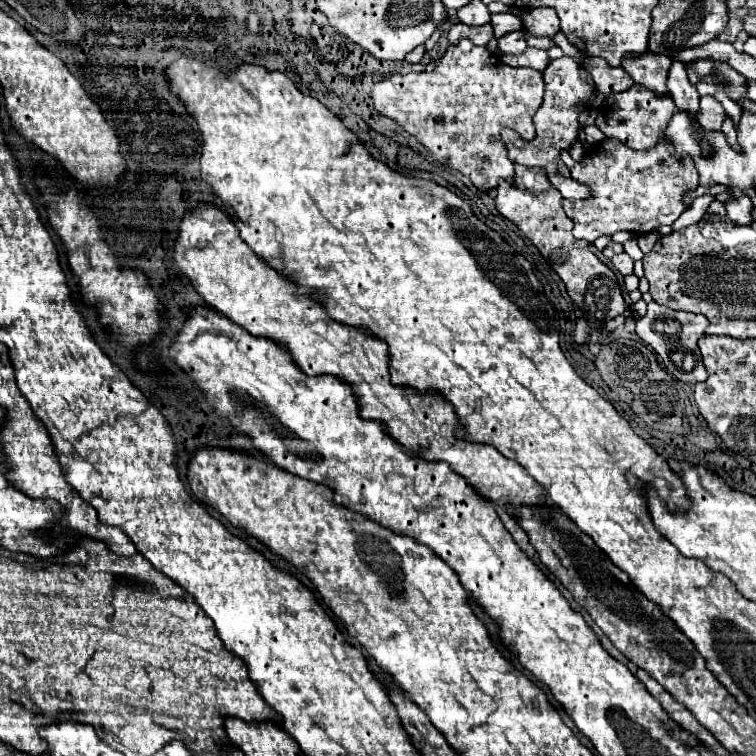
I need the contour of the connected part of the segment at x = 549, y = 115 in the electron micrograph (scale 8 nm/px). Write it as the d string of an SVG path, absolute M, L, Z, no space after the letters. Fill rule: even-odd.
M563 56L559 60L551 60L549 66L543 70L543 74L545 74L545 100L535 114L535 128L537 128L535 140L525 142L517 132L513 132L509 128L505 128L501 132L501 140L507 148L507 156L511 162L523 164L529 168L535 168L535 166L545 168L551 184L561 192L563 198L569 198L569 200L589 198L589 188L585 184L577 184L573 178L563 178L559 174L557 160L561 156L561 150L569 150L577 142L577 132L581 128L577 118L582 112L589 109L591 94L595 92L593 80L585 72L585 66L575 62L569 56Z

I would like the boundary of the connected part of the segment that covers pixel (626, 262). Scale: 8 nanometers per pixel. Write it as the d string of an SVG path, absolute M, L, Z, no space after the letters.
M623 252L623 254L617 254L617 256L613 256L611 258L611 262L613 262L613 266L623 274L623 276L627 276L627 274L633 274L633 260Z

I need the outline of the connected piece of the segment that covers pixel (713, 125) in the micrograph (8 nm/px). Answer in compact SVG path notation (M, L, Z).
M703 96L701 108L699 108L699 114L697 114L697 122L701 124L701 128L721 130L723 122L725 122L725 110L723 110L721 102L713 96Z

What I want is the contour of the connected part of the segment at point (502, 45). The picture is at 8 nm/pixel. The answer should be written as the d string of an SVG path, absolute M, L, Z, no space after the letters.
M523 30L509 32L499 38L499 50L505 54L521 54L527 48L527 42L523 38Z

